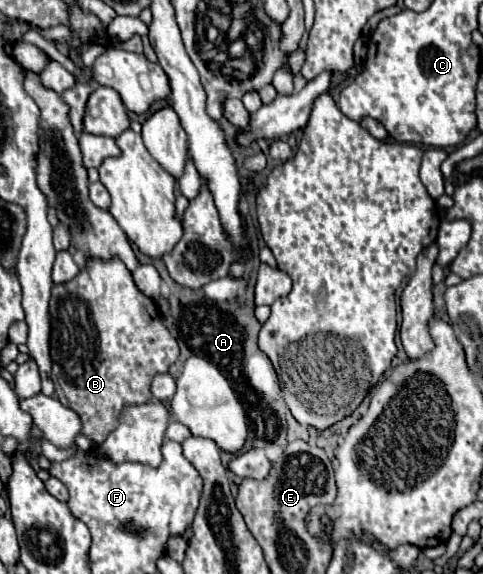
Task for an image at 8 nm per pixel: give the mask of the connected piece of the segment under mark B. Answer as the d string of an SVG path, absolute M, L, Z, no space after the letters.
M90 257L80 273L70 279L70 283L54 285L50 297L50 323L50 357L56 397L62 405L80 415L82 433L96 445L100 445L106 435L118 427L118 415L126 405L142 405L152 401L150 383L154 375L166 373L178 359L178 343L164 327L158 305L138 291L132 281L132 273L118 257L108 261Z

